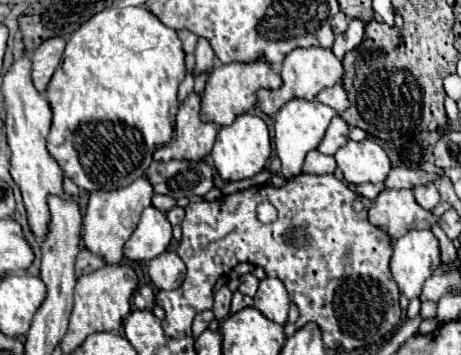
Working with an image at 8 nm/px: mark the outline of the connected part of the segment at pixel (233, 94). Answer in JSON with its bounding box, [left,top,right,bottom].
[201,59,281,125]

